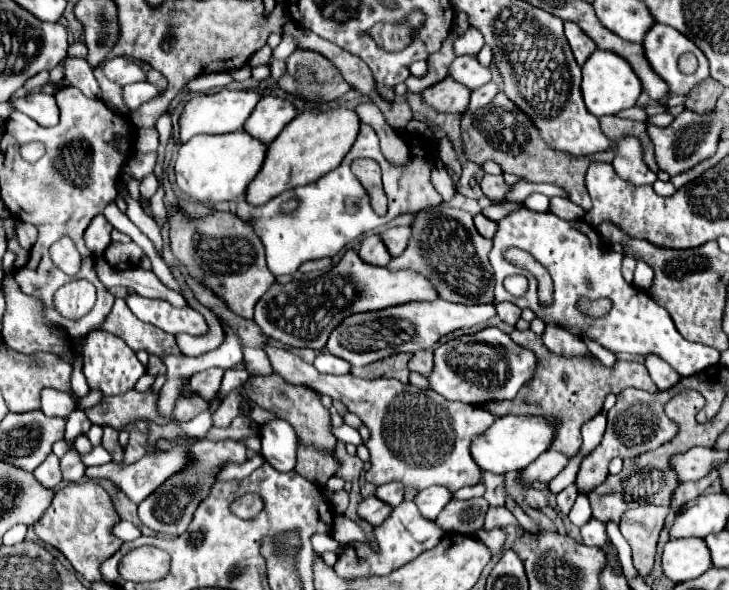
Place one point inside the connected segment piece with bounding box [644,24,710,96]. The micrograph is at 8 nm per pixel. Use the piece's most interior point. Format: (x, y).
(664, 45)

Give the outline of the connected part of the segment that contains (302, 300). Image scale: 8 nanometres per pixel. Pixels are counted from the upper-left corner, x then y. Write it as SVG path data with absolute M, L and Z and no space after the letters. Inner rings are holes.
M346 250L342 260L330 272L310 282L274 284L256 304L254 322L266 336L286 346L324 350L330 332L350 314L434 300L438 300L438 292L422 274L414 270L398 270L390 274L388 268L366 264L354 250Z

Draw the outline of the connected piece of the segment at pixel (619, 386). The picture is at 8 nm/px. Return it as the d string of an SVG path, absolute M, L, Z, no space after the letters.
M514 330L512 334L514 342L520 342L524 348L532 350L538 358L538 368L536 376L532 382L528 382L514 400L504 400L504 402L492 402L486 404L484 408L492 412L494 416L506 416L506 414L554 414L560 418L560 428L554 440L554 450L562 452L569 459L576 455L582 444L581 426L600 414L604 398L612 394L620 394L626 388L634 387L650 393L656 392L657 387L650 378L650 375L643 363L633 361L618 360L612 368L600 364L594 356L578 356L578 358L568 358L568 356L558 356L550 352L544 344L542 338L536 336L532 330Z

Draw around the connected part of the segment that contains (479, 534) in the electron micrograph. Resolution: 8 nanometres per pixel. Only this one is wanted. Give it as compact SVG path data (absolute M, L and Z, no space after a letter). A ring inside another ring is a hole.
M480 528L480 530L476 530L476 532L470 535L474 536L476 540L480 540L480 542L484 542L490 548L492 556L498 556L502 552L504 542L506 542L506 536L508 536L504 528L492 528L492 530Z

